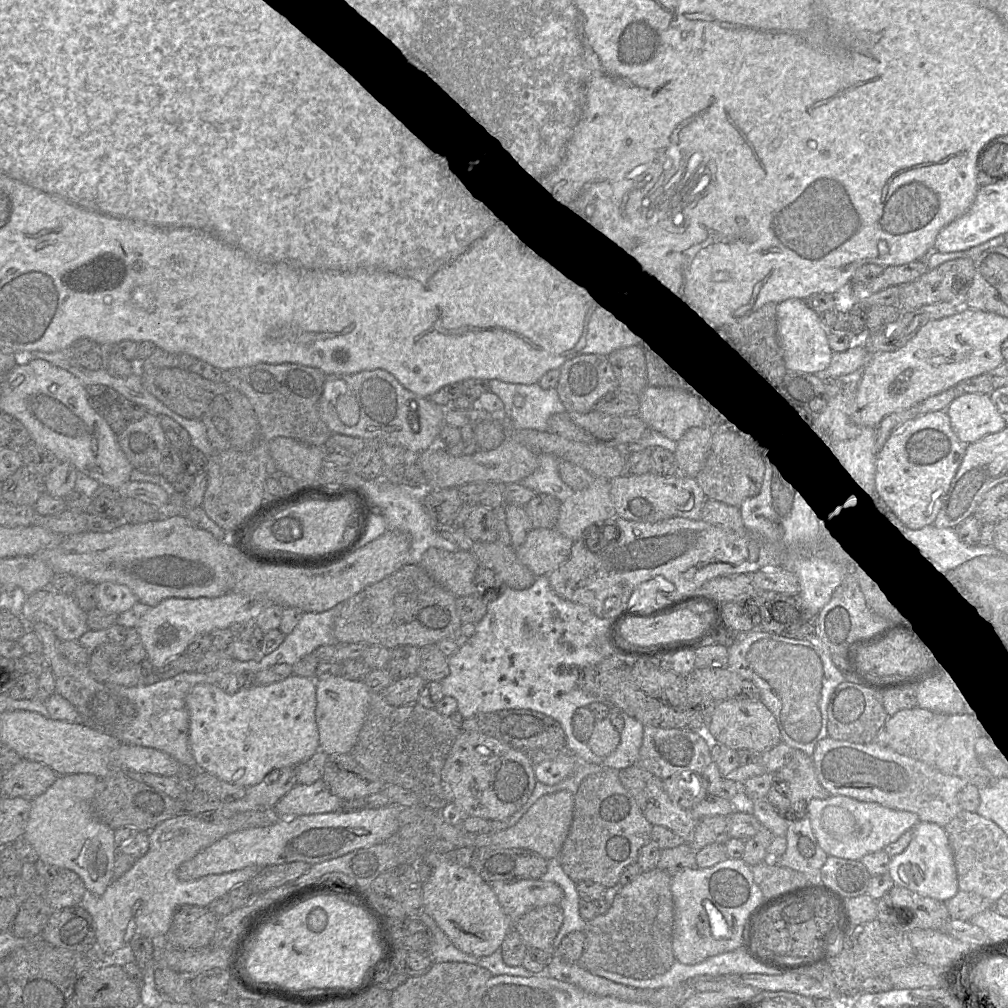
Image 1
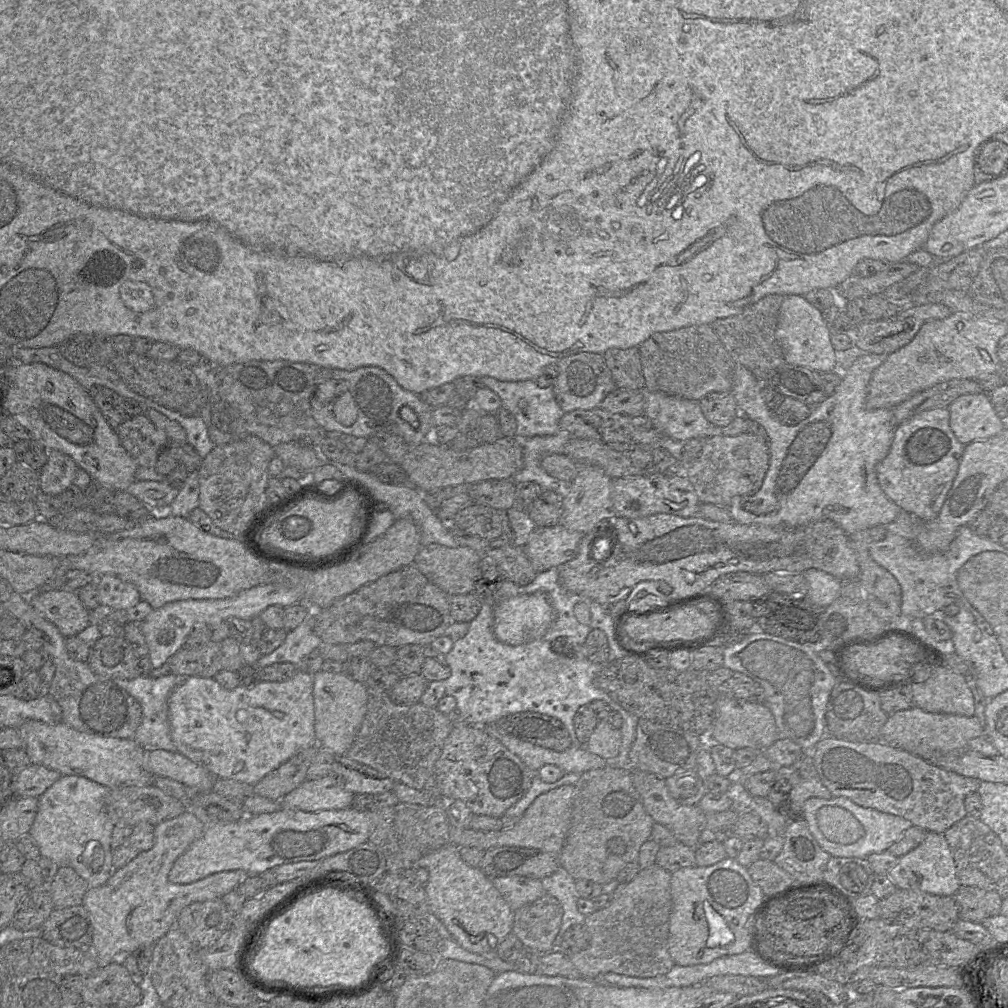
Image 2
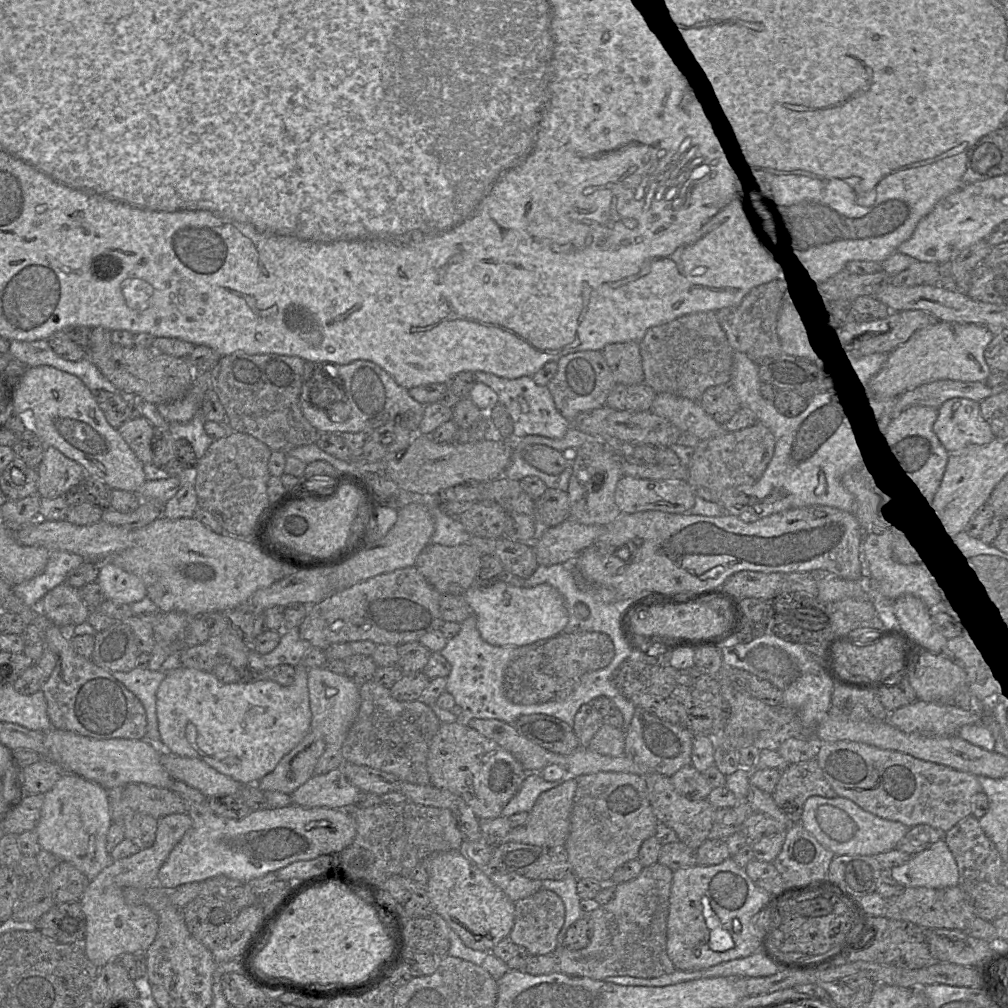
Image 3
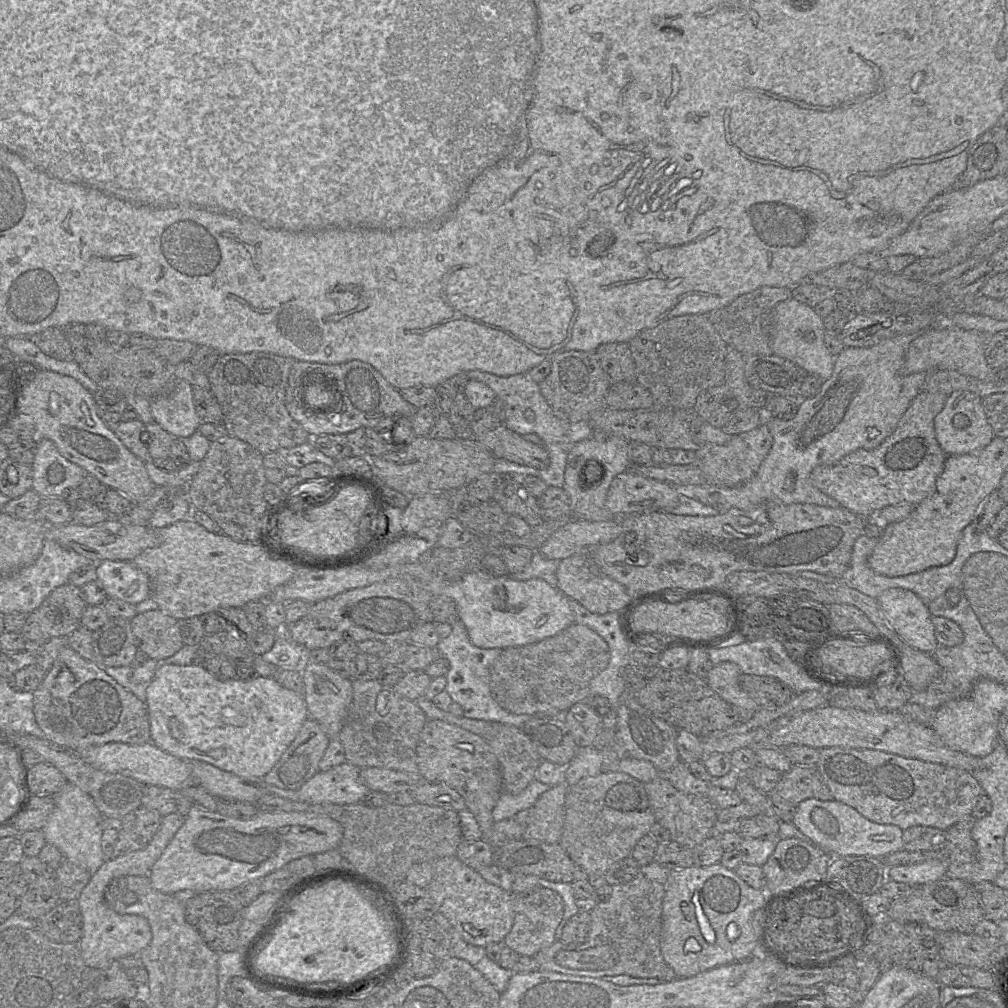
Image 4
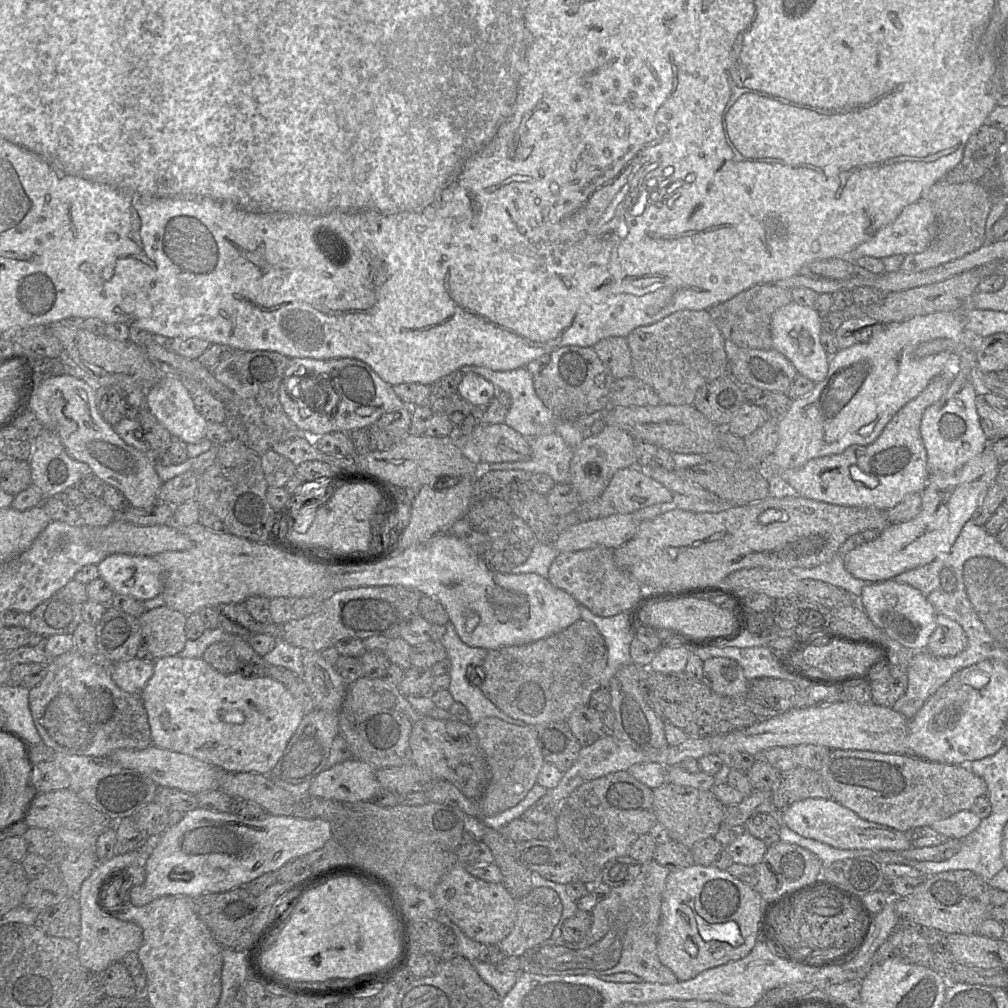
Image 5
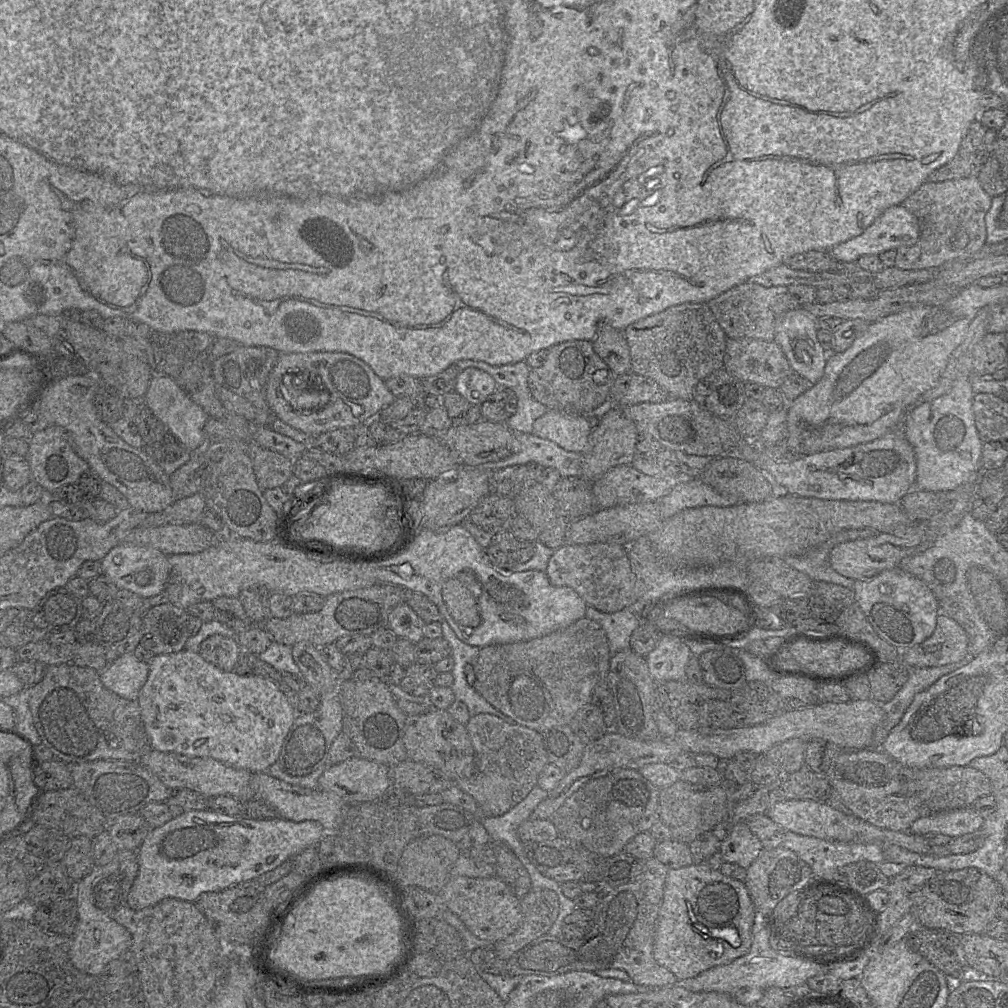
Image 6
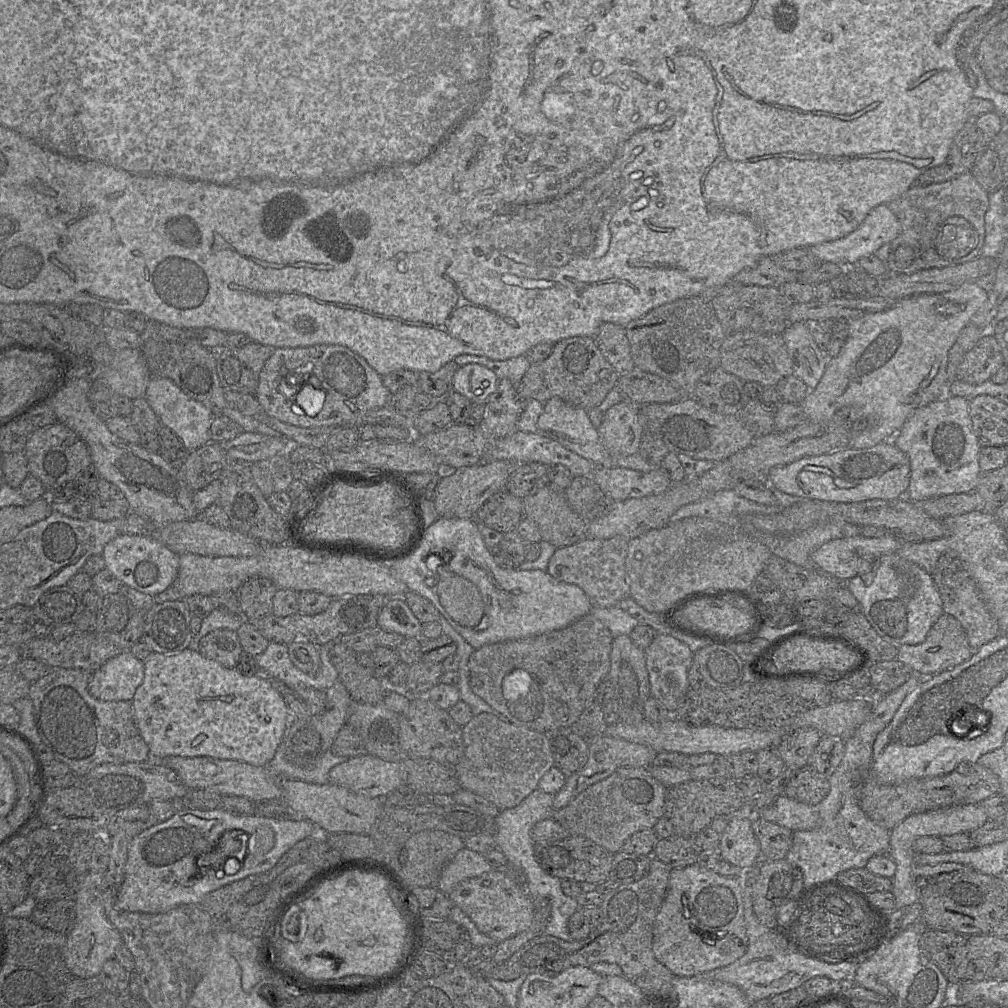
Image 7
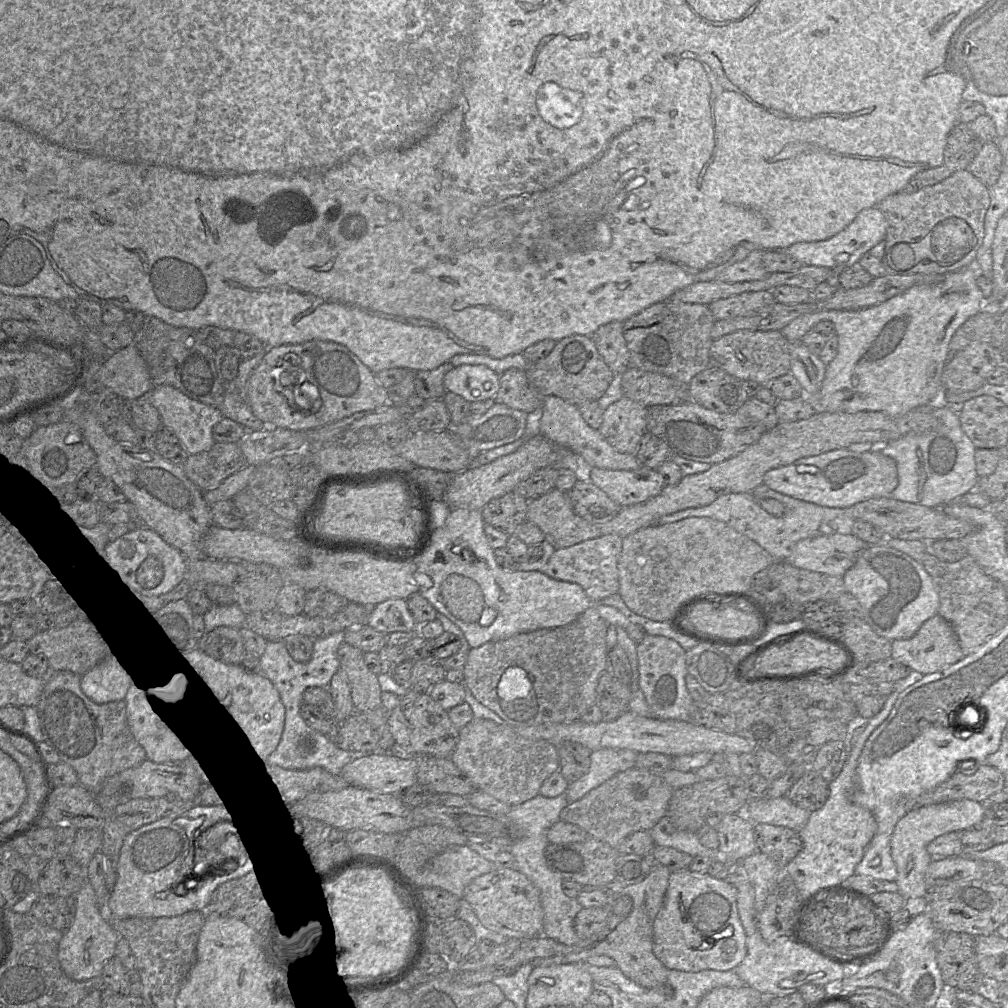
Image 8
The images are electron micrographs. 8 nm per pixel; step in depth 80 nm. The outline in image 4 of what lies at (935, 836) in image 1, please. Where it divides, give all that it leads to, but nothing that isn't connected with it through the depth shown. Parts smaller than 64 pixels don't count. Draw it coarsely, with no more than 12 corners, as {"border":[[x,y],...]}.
{"border":[[947,859],[887,868],[887,878],[922,885],[947,875]]}

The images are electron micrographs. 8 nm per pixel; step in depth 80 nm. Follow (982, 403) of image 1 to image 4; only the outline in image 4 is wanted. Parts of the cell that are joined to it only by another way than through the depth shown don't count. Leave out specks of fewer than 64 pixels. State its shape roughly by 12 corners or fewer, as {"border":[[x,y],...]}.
{"border":[[947,396],[934,419],[947,456],[976,453],[995,438],[982,398]]}

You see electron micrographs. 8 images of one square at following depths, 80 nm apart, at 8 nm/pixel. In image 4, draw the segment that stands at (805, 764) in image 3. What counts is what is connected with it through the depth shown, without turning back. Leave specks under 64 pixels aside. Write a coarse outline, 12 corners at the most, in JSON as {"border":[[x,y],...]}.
{"border":[[792,766],[768,797],[792,823],[806,799],[834,800],[816,767]]}

